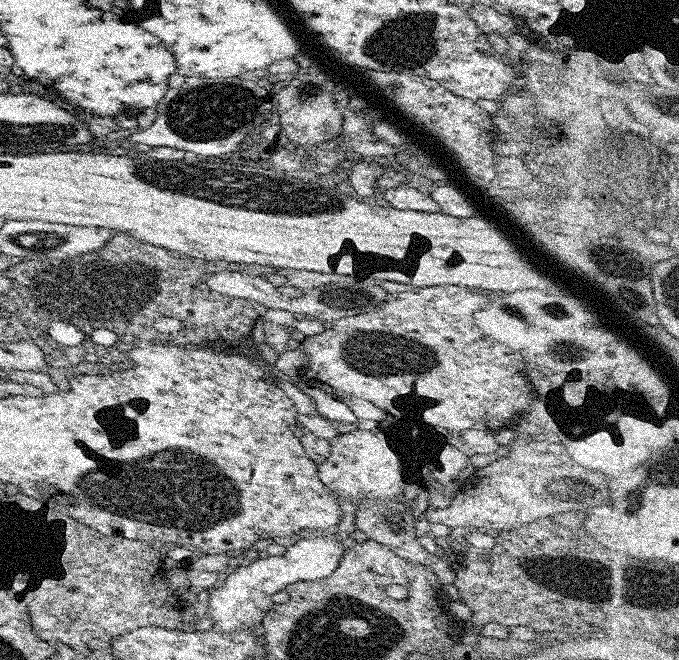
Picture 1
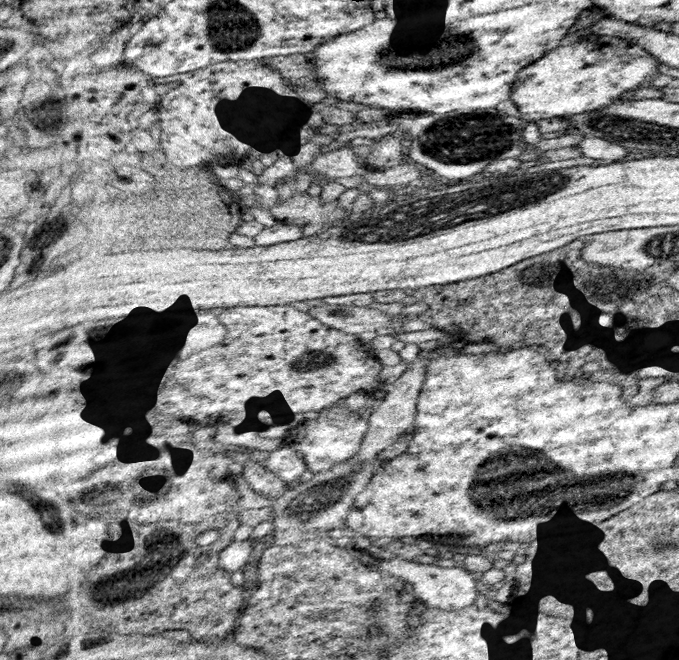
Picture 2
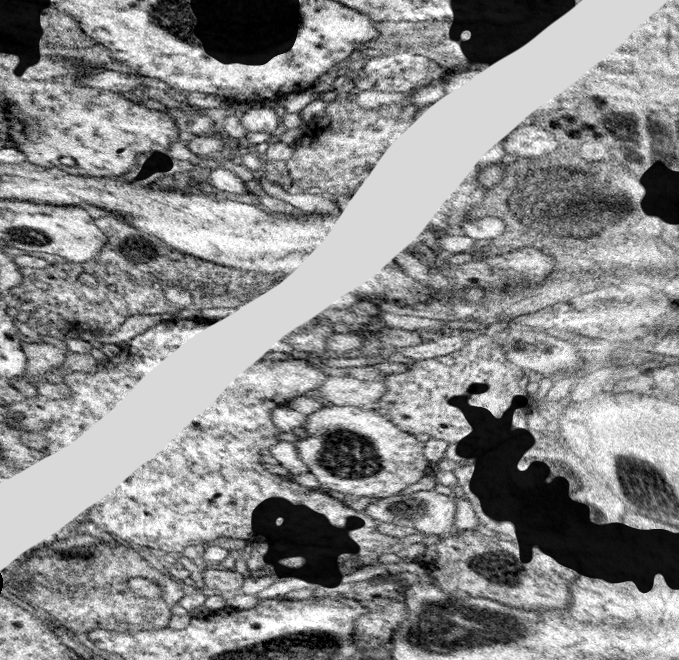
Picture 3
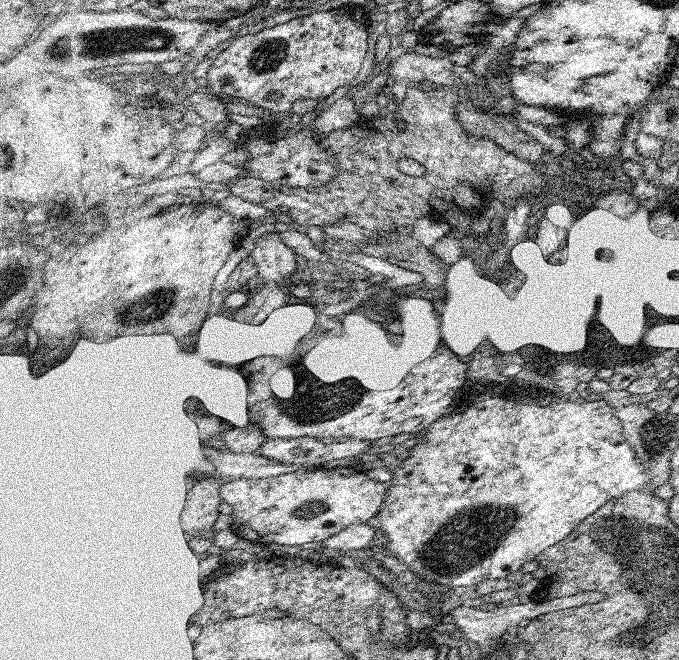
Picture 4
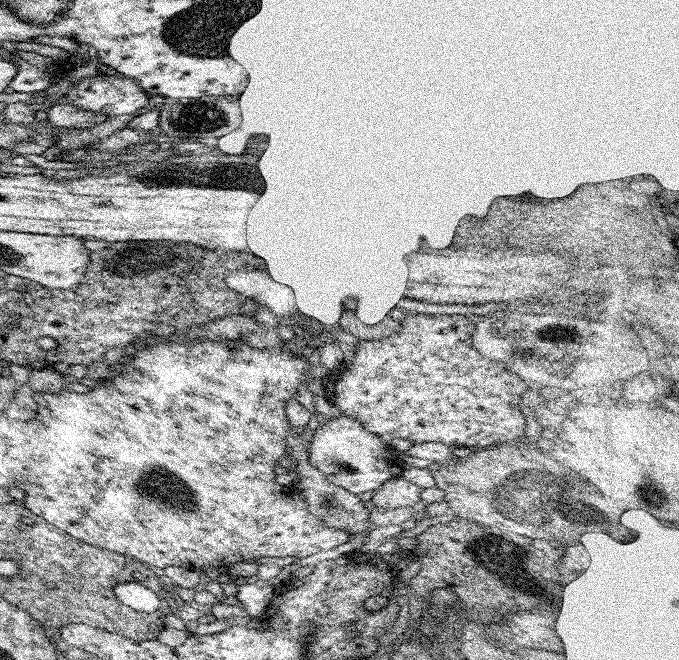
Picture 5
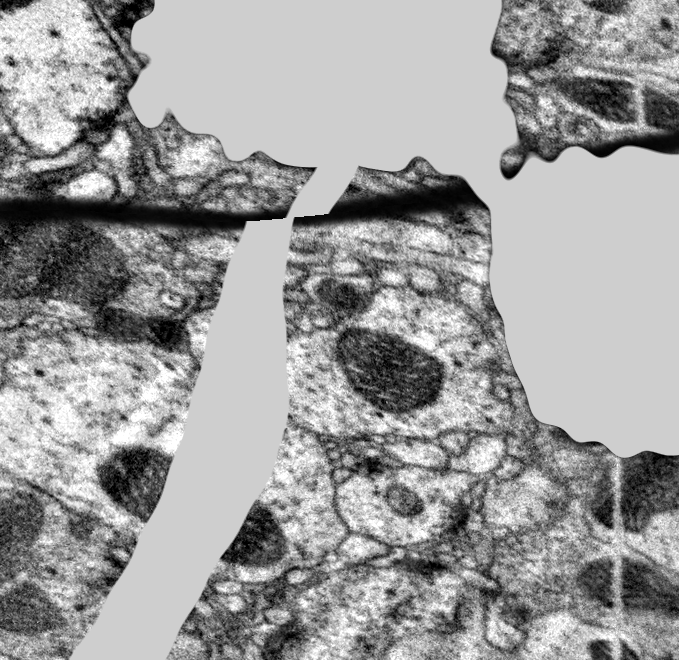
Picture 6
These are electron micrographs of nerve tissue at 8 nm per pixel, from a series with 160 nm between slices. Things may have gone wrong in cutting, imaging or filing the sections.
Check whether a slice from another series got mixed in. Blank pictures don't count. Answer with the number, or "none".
none

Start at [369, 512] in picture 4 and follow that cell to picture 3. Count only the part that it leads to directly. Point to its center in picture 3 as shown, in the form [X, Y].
[364, 459]

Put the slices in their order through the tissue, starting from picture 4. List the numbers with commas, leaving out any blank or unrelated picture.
4, 6, 1, 2, 5, 3

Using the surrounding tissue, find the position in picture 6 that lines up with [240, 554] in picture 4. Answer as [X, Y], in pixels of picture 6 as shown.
[461, 554]

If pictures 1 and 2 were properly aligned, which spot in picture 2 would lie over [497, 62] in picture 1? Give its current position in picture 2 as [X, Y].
[150, 40]

